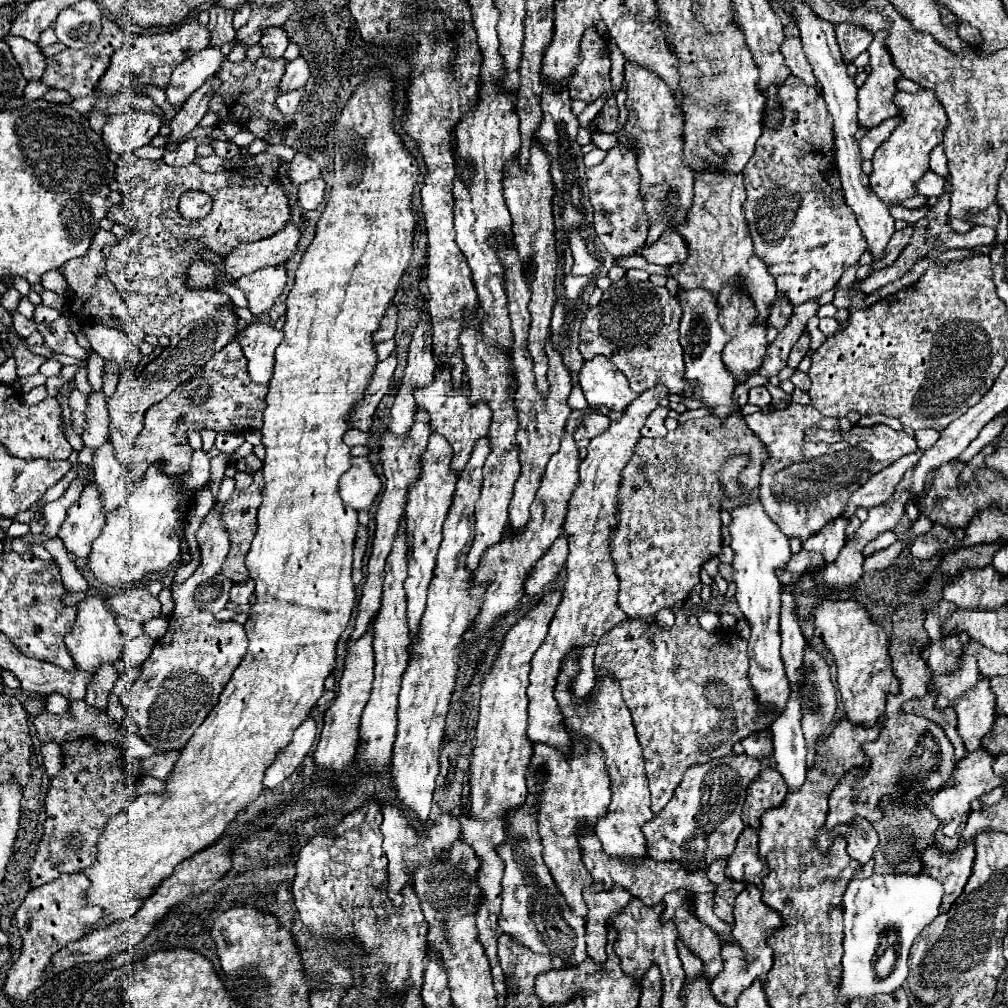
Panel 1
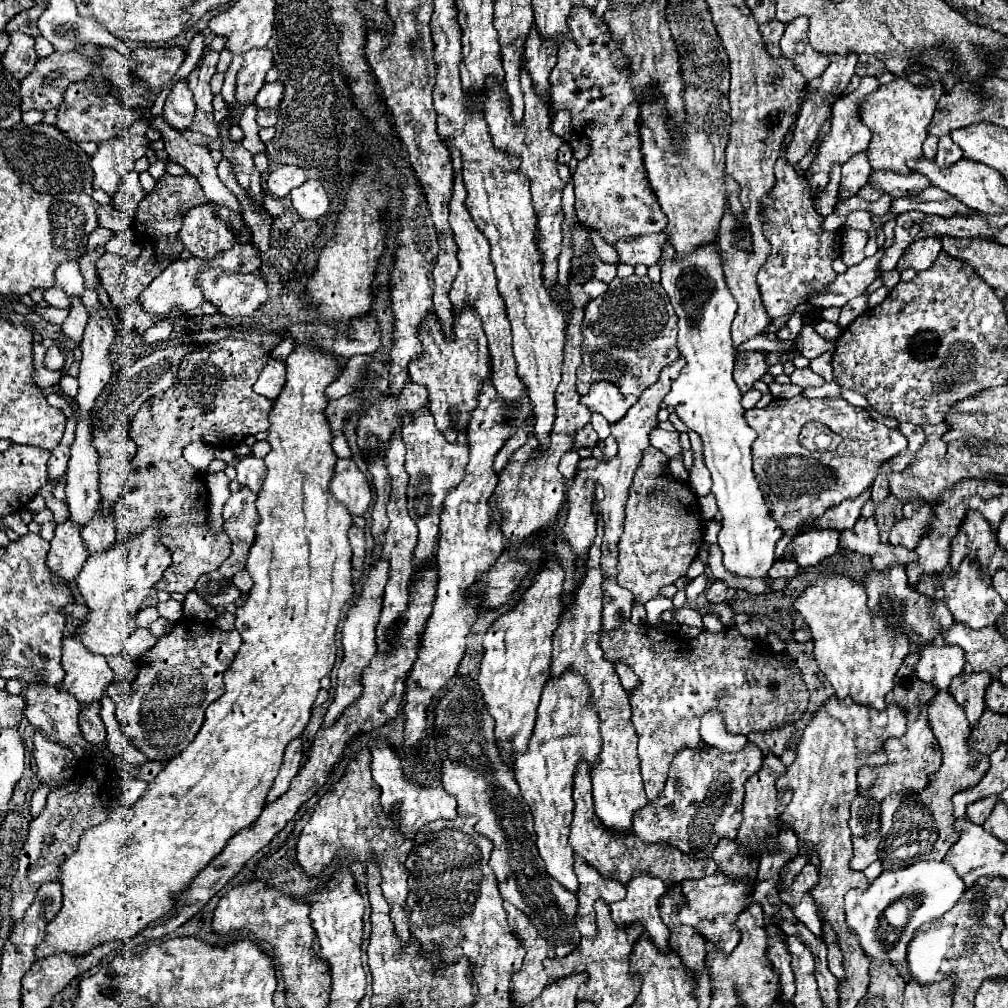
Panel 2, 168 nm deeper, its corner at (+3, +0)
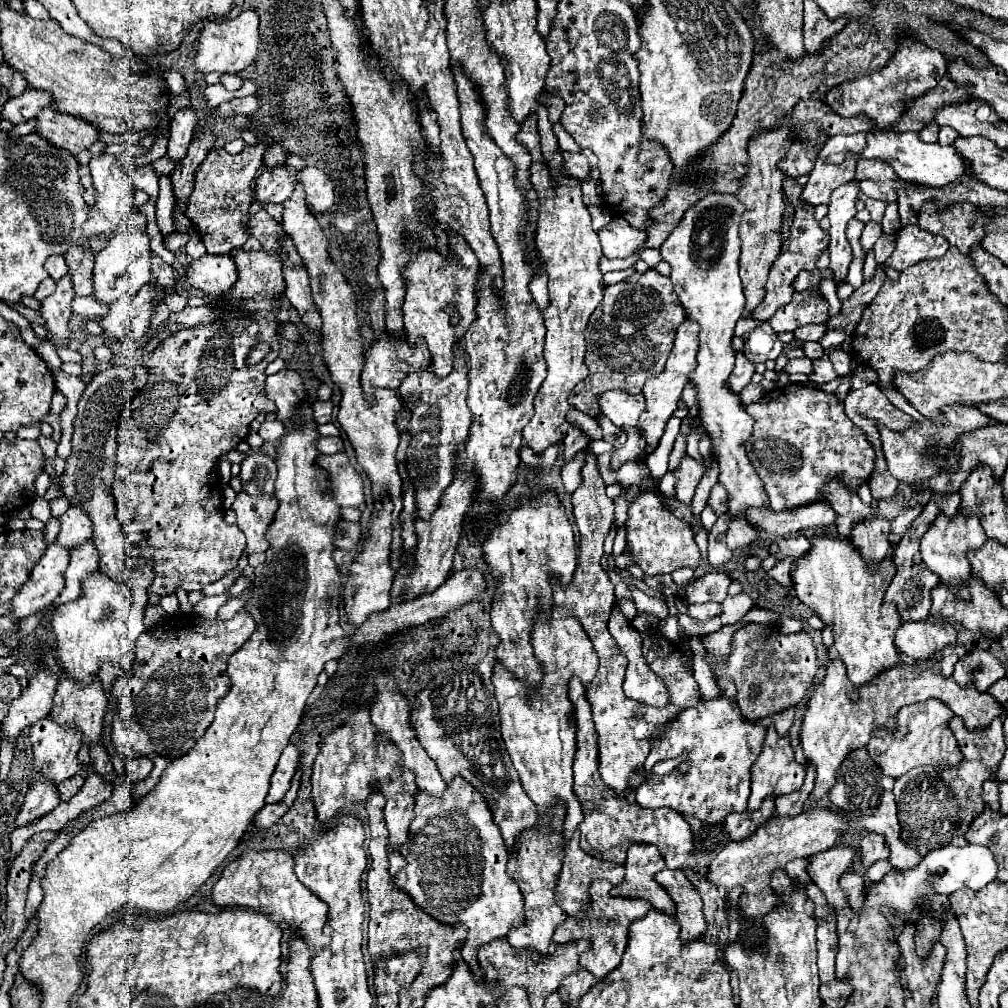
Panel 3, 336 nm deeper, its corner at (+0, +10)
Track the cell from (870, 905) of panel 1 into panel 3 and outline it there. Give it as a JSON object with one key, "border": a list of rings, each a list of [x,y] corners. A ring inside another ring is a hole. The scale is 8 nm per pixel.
{"border":[[[966,844],[962,848],[944,846],[940,850],[928,852],[914,870],[906,870],[906,872],[892,870],[880,884],[876,884],[868,892],[866,904],[870,908],[880,908],[882,904],[888,908],[898,906],[902,916],[908,918],[912,916],[914,908],[918,908],[920,902],[924,898],[930,898],[932,894],[952,894],[962,888],[982,890],[986,884],[996,880],[996,874],[998,874],[998,864],[996,858],[990,854],[988,846],[980,846],[980,844]]]}

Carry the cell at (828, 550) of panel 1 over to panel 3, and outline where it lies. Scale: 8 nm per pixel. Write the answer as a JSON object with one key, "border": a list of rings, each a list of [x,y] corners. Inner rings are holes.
{"border":[[[796,534],[796,536],[786,536],[786,538],[780,538],[778,542],[770,544],[768,552],[776,558],[800,558],[802,554],[806,554],[810,548],[810,540],[802,534]]]}

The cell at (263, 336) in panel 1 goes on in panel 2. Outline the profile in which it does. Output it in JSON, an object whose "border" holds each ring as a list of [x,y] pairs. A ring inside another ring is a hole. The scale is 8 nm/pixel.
{"border":[[[269,352],[265,368],[259,372],[257,382],[253,384],[253,392],[261,394],[269,400],[275,400],[275,396],[279,396],[283,384],[285,384],[285,364],[283,364],[283,360],[273,358]]]}

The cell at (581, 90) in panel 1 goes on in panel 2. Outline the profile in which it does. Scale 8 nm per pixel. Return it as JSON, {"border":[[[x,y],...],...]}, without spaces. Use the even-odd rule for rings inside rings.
{"border":[[[573,8],[569,26],[571,34],[559,46],[557,66],[549,80],[553,108],[571,110],[575,130],[591,140],[589,156],[577,164],[573,174],[577,218],[597,232],[609,246],[615,246],[617,240],[625,236],[663,232],[667,220],[653,196],[641,160],[637,96],[619,70],[621,62],[617,44],[611,40],[607,24],[595,18],[587,8]]]}

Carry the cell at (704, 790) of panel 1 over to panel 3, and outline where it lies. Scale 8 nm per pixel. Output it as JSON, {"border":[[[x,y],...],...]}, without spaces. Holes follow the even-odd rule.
{"border":[[[736,698],[700,700],[696,706],[686,708],[678,718],[674,718],[666,726],[666,730],[652,744],[652,750],[648,756],[648,758],[676,758],[682,752],[688,752],[688,762],[692,762],[690,772],[680,774],[678,770],[674,770],[666,776],[648,780],[646,784],[642,784],[636,790],[636,802],[642,808],[672,808],[680,814],[690,814],[690,816],[698,818],[700,822],[706,822],[706,824],[724,822],[724,818],[730,812],[746,810],[748,796],[750,796],[750,766],[754,764],[754,760],[760,754],[764,736],[766,736],[766,728],[744,718],[744,714],[738,708]]]}

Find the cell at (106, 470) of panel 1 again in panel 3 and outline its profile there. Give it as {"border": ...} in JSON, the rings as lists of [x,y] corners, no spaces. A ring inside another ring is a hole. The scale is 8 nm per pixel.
{"border":[[[88,540],[80,548],[72,550],[70,564],[66,570],[66,586],[60,592],[60,596],[54,600],[54,606],[64,606],[68,602],[74,602],[82,596],[82,582],[90,578],[98,570],[98,552],[94,544]]]}

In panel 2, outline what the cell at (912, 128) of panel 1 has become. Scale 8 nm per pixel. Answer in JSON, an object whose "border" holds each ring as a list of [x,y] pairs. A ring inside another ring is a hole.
{"border":[[[895,78],[861,102],[861,120],[873,132],[867,152],[873,170],[909,174],[907,160],[919,160],[923,156],[923,142],[929,136],[927,130],[941,92],[943,90],[939,82],[929,88],[915,88],[911,82]]]}

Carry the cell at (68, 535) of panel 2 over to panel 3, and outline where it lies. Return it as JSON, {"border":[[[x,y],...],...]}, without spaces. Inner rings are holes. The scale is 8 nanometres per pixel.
{"border":[[[56,542],[46,548],[28,582],[24,582],[24,586],[16,592],[16,598],[12,598],[12,616],[16,620],[36,614],[44,606],[52,604],[52,600],[60,594],[64,588],[64,570],[70,558],[68,554],[70,552]]]}

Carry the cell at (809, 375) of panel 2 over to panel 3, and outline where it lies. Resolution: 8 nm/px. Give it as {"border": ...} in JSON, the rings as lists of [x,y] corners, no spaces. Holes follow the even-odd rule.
{"border":[[[826,350],[826,354],[824,354],[820,360],[814,360],[814,372],[812,372],[810,380],[822,386],[822,384],[832,382],[832,380],[836,380],[836,378],[840,378],[840,376],[834,372],[832,362],[828,360],[828,350]]]}

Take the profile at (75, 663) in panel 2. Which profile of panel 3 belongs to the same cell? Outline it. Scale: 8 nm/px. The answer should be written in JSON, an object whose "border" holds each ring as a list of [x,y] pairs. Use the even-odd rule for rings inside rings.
{"border":[[[60,676],[50,718],[60,726],[78,728],[82,732],[82,746],[90,746],[100,742],[106,702],[98,678],[90,686],[80,688],[72,678]]]}

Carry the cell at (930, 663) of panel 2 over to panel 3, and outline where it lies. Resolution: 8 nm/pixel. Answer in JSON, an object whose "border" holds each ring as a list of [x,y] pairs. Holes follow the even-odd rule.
{"border":[[[904,622],[900,630],[896,630],[898,650],[914,660],[928,660],[932,656],[940,656],[942,648],[954,642],[956,642],[956,630],[948,622]]]}

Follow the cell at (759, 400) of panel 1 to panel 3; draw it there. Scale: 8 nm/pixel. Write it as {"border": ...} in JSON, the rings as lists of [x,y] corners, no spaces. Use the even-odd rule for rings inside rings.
{"border":[[[752,382],[740,392],[740,400],[744,402],[744,406],[748,406],[750,402],[760,400],[762,396],[764,396],[764,388],[760,384],[752,384]]]}

